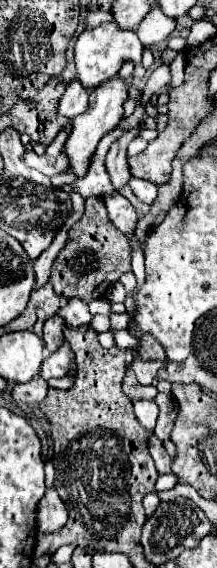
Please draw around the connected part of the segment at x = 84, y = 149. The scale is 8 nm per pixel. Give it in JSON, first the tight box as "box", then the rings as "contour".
{"box":[65,75,129,179],"contour":[[[115,75],[91,91],[87,111],[73,119],[73,127],[69,131],[65,151],[69,155],[69,171],[73,171],[79,179],[85,177],[85,173],[89,169],[89,159],[93,157],[101,137],[119,125],[119,121],[123,117],[123,101],[127,101],[127,95],[129,95],[129,83]]]}

